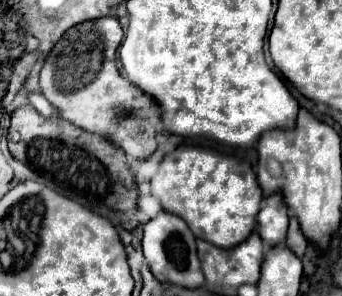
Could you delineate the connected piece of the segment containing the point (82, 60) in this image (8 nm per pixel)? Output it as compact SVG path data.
M113 16L85 20L69 28L47 54L39 86L51 106L59 110L59 116L117 142L133 158L147 158L157 150L155 134L161 126L161 108L149 94L119 74L115 60L121 38L123 30Z

